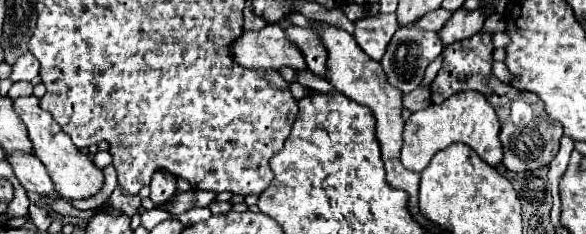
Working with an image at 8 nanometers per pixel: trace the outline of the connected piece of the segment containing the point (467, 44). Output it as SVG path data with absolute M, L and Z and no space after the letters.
M476 33L470 39L464 39L460 43L450 45L442 51L444 61L442 69L438 71L436 79L432 81L432 103L442 103L450 95L462 91L462 89L474 89L486 95L488 103L498 113L498 119L502 123L500 141L504 149L504 167L512 173L520 171L532 171L538 167L546 167L554 155L558 153L558 143L562 137L562 127L548 119L544 111L544 103L538 99L538 95L528 91L518 91L510 87L508 83L502 83L490 73L490 59L492 59L494 45L490 41L488 33Z

